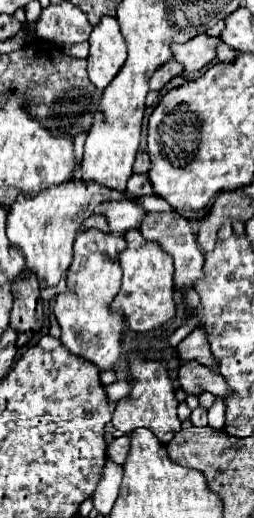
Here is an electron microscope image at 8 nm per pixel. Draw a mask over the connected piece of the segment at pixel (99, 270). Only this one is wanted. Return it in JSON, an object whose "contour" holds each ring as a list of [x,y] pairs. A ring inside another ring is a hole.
{"contour":[[[85,230],[75,240],[75,260],[67,272],[67,292],[55,298],[53,312],[61,326],[61,344],[73,354],[87,358],[99,370],[111,370],[121,356],[121,328],[123,318],[109,312],[113,298],[121,288],[119,252],[125,250],[125,238],[117,234],[103,234],[99,230]]]}

